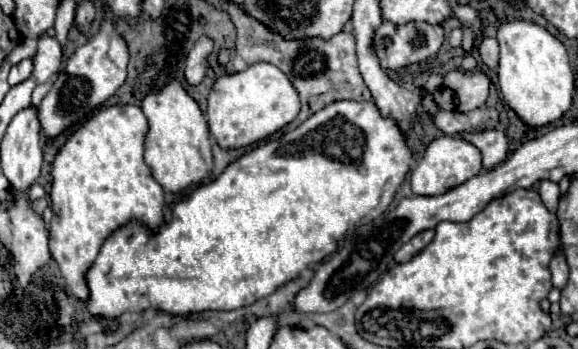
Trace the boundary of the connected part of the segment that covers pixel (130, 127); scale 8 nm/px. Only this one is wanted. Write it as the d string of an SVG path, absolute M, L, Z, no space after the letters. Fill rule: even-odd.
M102 106L92 118L88 118L76 132L68 138L62 150L56 154L52 164L52 212L54 218L50 222L50 254L60 268L72 296L78 300L88 300L88 284L86 272L94 264L100 246L104 240L118 228L140 222L150 228L150 234L156 234L160 228L164 214L164 190L152 178L150 168L144 162L144 140L148 132L148 120L138 106Z

